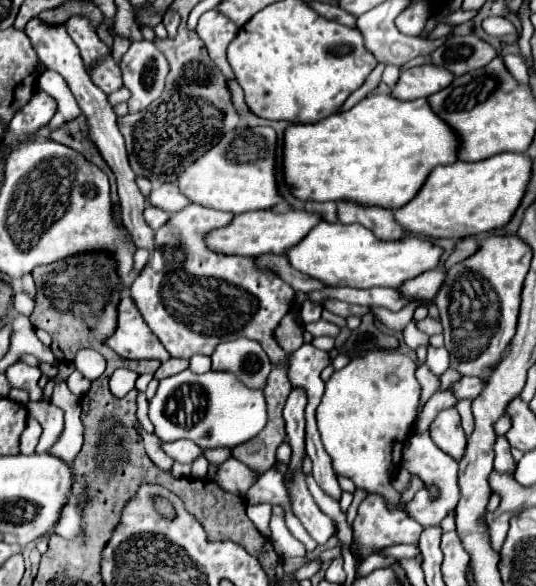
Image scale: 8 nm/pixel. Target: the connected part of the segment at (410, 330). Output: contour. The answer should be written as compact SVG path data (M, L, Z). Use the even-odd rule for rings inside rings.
M411 320L405 330L403 330L403 340L409 348L417 348L421 344L429 344L429 336L425 336L419 328L417 328L417 320Z

